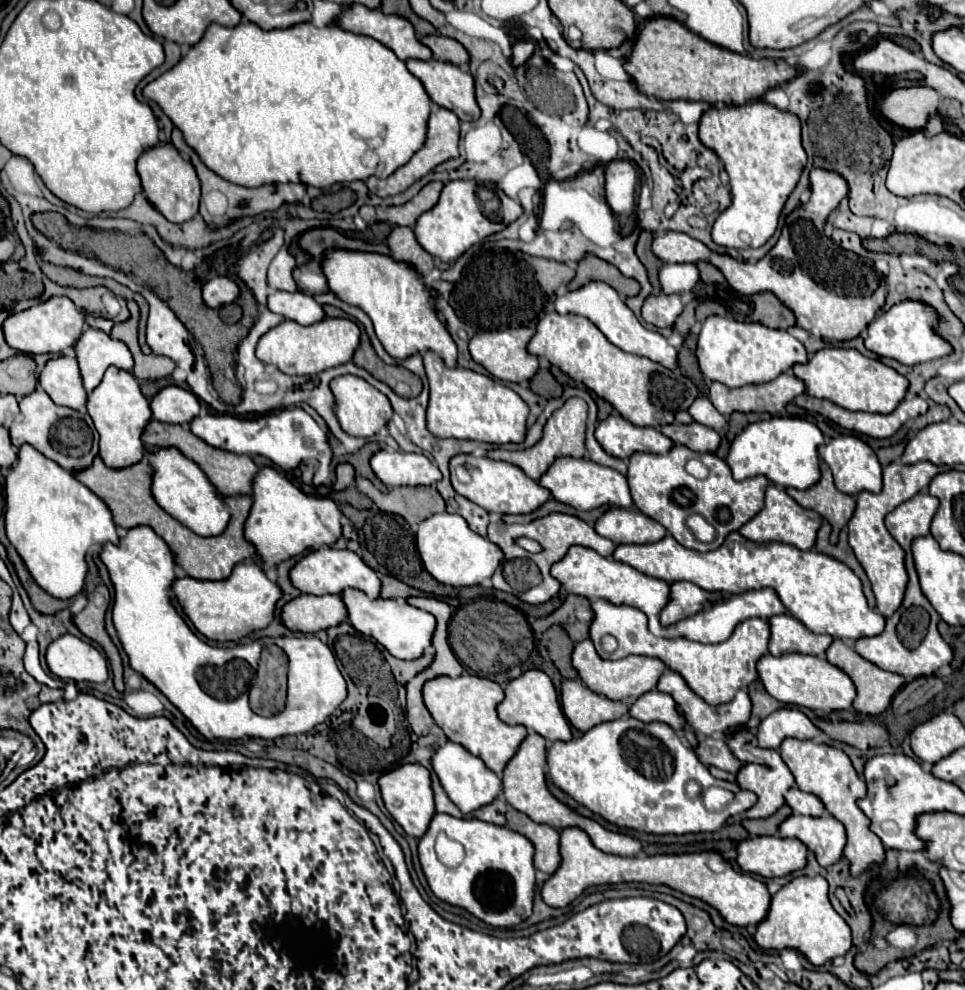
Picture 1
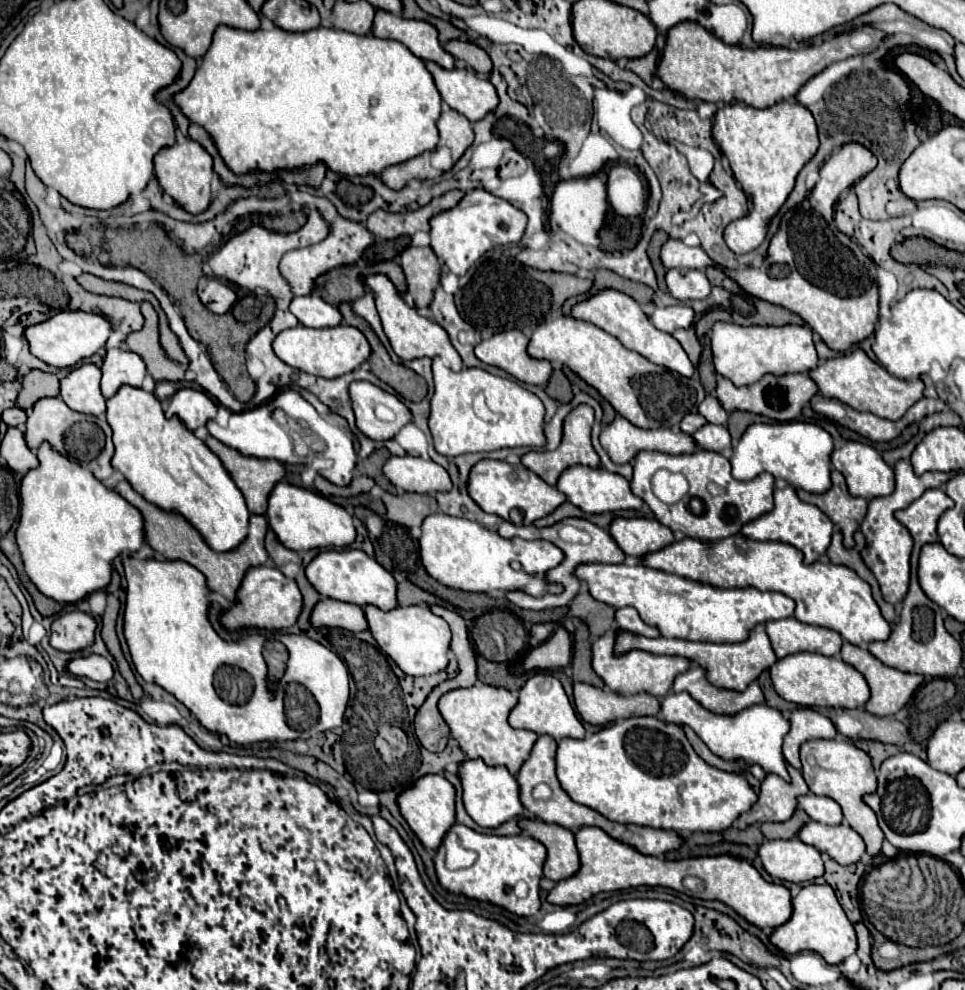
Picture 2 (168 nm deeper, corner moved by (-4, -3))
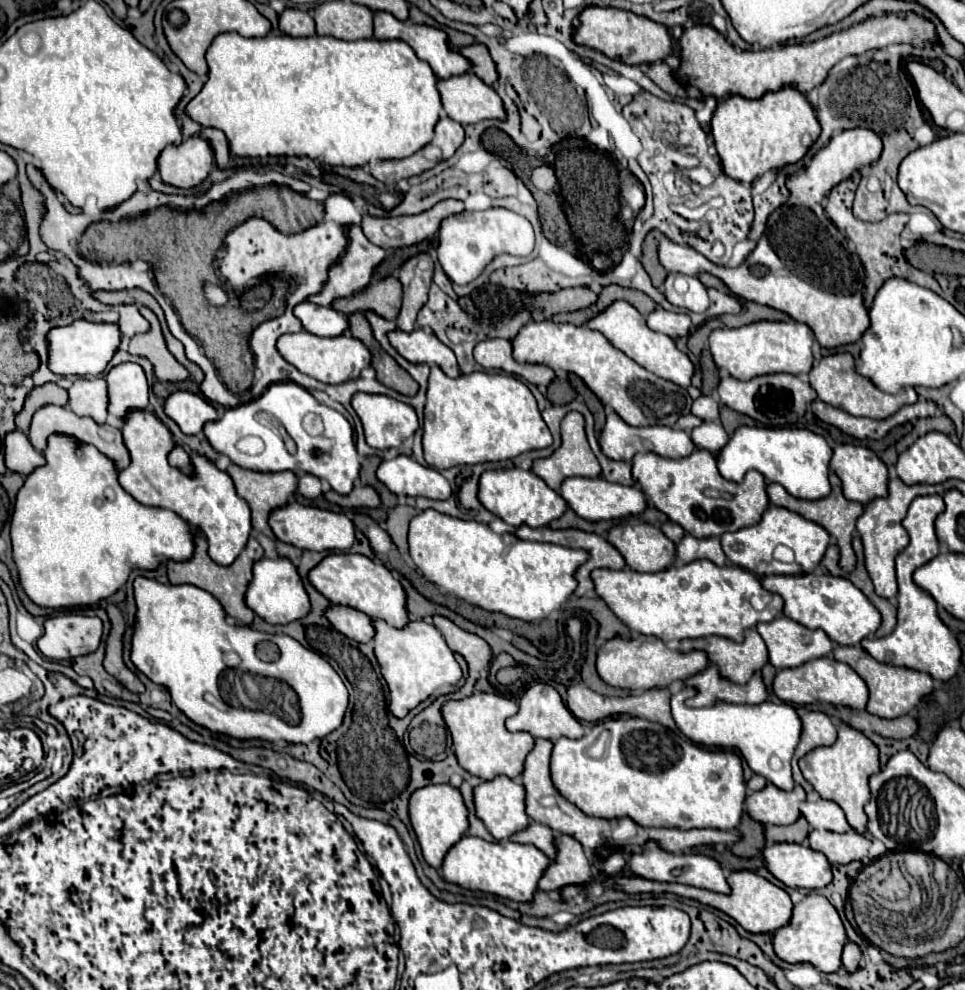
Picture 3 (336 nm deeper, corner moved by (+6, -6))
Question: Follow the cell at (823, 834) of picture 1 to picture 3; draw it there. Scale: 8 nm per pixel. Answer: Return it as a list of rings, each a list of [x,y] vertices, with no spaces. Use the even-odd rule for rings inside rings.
[[[809,831],[809,847],[823,853],[831,863],[845,865],[855,859],[863,859],[871,845],[869,839],[855,831],[831,833],[831,831]]]

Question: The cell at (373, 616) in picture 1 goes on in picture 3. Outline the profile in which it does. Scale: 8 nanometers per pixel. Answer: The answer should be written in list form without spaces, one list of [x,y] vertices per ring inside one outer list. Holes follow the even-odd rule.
[[[373,619],[371,625],[375,629],[373,649],[375,649],[381,675],[387,681],[391,691],[389,711],[393,715],[405,717],[413,707],[425,701],[439,687],[459,681],[461,669],[453,657],[453,651],[447,647],[441,631],[435,625],[427,621],[417,621],[417,619],[411,619],[401,629],[389,627],[381,619]]]

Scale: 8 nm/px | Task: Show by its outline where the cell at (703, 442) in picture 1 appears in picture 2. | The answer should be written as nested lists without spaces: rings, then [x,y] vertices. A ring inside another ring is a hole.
[[[705,424],[703,428],[699,428],[693,438],[697,440],[697,444],[705,450],[713,450],[713,452],[723,452],[725,448],[731,446],[731,436],[729,430],[725,426],[719,424]]]

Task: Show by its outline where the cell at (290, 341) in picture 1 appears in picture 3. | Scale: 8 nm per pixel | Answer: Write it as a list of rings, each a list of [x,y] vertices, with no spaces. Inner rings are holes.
[[[299,331],[291,335],[281,335],[277,339],[277,351],[287,363],[297,367],[301,373],[321,383],[333,383],[333,385],[359,377],[359,371],[371,363],[369,349],[359,339],[353,339],[349,335],[317,337],[317,335],[309,335],[307,331]]]

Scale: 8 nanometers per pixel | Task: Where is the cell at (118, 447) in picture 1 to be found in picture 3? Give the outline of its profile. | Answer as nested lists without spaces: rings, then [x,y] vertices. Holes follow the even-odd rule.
[[[129,409],[121,419],[119,431],[131,459],[129,467],[119,471],[119,485],[141,505],[171,509],[187,523],[201,529],[209,543],[209,557],[219,565],[231,565],[251,533],[249,505],[235,493],[231,477],[203,455],[191,455],[191,475],[171,467],[167,457],[175,449],[173,433],[151,411]]]

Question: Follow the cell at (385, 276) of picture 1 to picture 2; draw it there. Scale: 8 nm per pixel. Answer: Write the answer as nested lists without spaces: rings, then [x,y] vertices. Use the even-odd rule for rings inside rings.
[[[375,274],[375,276],[369,276],[367,280],[367,288],[375,294],[375,302],[377,302],[377,310],[379,310],[379,316],[381,316],[381,322],[383,322],[383,330],[395,350],[395,354],[403,360],[413,360],[413,358],[435,358],[439,356],[453,372],[459,372],[463,368],[463,362],[461,362],[461,356],[459,352],[453,348],[453,344],[449,342],[449,336],[447,332],[437,324],[437,322],[431,322],[423,316],[419,316],[417,308],[405,304],[403,296],[397,292],[397,288],[391,284],[391,280],[383,274]]]

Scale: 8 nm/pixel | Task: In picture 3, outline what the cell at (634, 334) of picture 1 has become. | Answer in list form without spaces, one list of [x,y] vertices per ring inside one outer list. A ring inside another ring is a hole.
[[[613,301],[605,311],[601,311],[599,315],[595,315],[593,319],[587,321],[589,329],[601,331],[609,343],[613,347],[617,347],[619,351],[623,351],[629,359],[633,359],[635,363],[639,363],[643,369],[655,373],[657,377],[669,379],[673,383],[677,383],[679,387],[689,387],[691,385],[691,375],[693,375],[693,363],[689,361],[689,357],[685,353],[681,353],[673,339],[663,335],[663,333],[655,333],[645,325],[645,319],[641,317],[641,313],[625,301]]]

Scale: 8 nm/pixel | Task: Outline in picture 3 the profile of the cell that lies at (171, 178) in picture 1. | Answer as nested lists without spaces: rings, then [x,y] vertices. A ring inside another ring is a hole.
[[[193,135],[181,141],[177,147],[165,147],[157,159],[157,169],[163,183],[179,189],[191,189],[207,179],[213,161],[215,159],[209,143],[205,143],[205,139],[199,135]]]

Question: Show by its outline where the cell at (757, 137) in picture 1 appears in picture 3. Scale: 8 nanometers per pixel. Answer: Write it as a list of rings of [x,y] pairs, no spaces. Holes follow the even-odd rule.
[[[783,87],[775,93],[767,93],[761,99],[731,95],[717,105],[711,119],[711,135],[721,157],[723,173],[735,181],[745,183],[751,183],[769,171],[797,163],[809,149],[801,137],[809,135],[813,143],[819,137],[819,131],[821,127],[813,107],[805,95],[793,87]]]

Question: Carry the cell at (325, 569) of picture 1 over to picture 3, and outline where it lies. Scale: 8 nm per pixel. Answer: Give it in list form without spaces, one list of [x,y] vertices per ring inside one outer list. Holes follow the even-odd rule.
[[[331,553],[309,571],[309,583],[333,605],[353,607],[369,617],[383,619],[391,627],[403,627],[405,619],[409,619],[405,609],[405,589],[401,587],[401,583],[391,575],[385,565],[365,555]]]

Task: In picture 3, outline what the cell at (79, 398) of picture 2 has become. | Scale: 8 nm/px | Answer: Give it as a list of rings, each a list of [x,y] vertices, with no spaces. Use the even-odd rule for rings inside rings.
[[[103,377],[77,379],[69,389],[69,409],[103,425],[107,419],[107,383]]]

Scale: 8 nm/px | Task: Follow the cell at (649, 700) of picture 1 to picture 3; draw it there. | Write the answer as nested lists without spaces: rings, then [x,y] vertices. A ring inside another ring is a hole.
[[[693,689],[679,691],[671,697],[671,713],[677,727],[697,745],[703,747],[737,747],[745,757],[753,773],[763,775],[767,781],[777,785],[783,791],[791,791],[795,781],[791,777],[791,757],[799,743],[801,721],[797,711],[791,705],[777,705],[771,701],[759,705],[735,705],[735,703],[717,703],[713,707],[693,709],[685,705],[685,699],[695,695]]]

